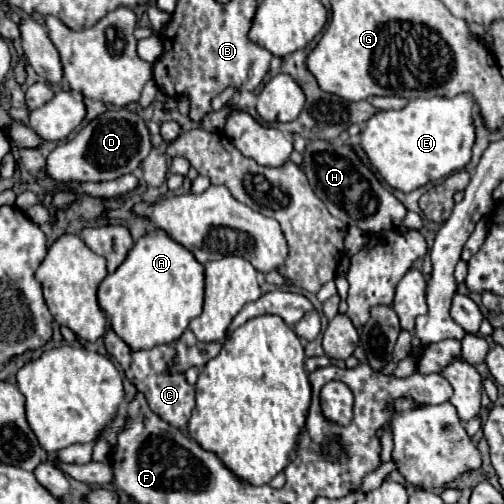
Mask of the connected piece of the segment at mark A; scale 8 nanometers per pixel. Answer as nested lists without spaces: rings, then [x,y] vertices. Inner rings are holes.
[[[156,230],[142,236],[128,252],[126,260],[118,266],[118,270],[114,274],[108,274],[98,288],[98,304],[100,310],[106,314],[110,328],[134,352],[176,342],[188,328],[190,320],[202,314],[202,300],[204,300],[204,266],[196,262],[196,258],[184,246],[170,240],[166,232]]]

